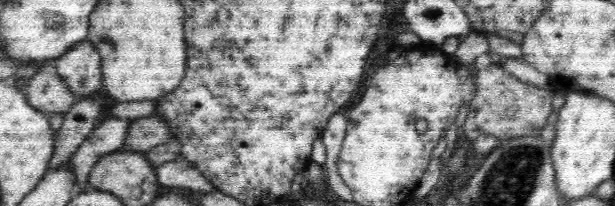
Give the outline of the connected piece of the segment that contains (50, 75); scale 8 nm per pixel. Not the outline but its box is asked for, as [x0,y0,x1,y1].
[26,69,77,114]

